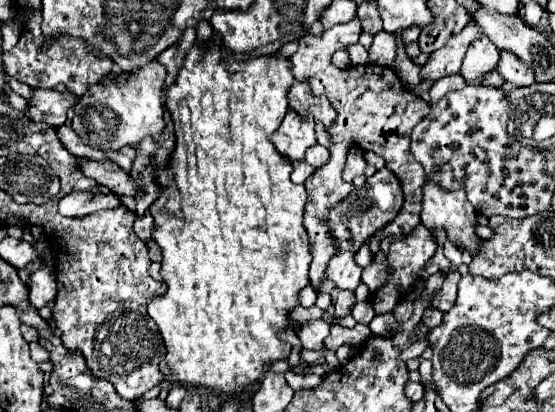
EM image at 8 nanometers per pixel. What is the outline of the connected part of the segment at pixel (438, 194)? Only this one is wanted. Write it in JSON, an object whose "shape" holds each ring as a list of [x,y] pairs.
{"shape":[[[432,181],[422,187],[422,213],[420,221],[428,229],[446,229],[448,239],[460,241],[472,255],[482,241],[476,235],[476,211],[468,203],[464,191],[444,191]]]}

